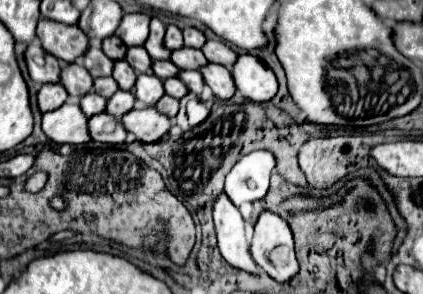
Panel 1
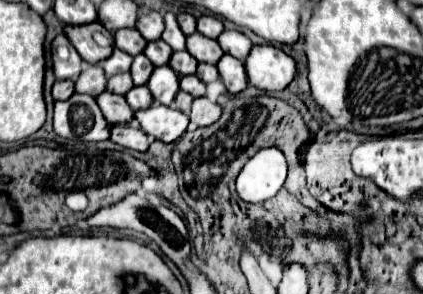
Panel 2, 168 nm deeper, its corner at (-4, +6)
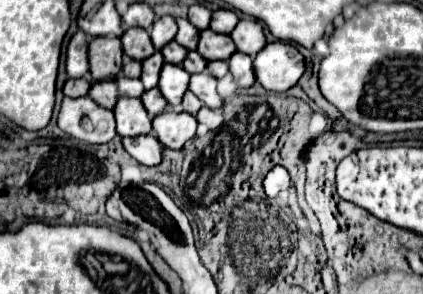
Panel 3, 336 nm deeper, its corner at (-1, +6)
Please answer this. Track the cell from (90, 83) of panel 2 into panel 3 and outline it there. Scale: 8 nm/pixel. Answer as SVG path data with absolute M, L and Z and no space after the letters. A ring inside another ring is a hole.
M92 82L92 90L88 92L88 96L92 100L96 100L100 106L108 108L108 110L114 110L120 94L118 94L118 86L116 82Z

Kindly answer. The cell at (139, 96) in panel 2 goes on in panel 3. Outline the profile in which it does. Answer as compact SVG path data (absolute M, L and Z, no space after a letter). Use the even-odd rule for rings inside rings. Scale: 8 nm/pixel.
M158 88L146 90L146 94L144 94L142 102L144 102L144 106L146 106L146 110L148 110L148 114L150 114L152 118L154 118L154 116L158 116L158 114L162 114L162 112L164 112L164 108L168 106L166 98L162 96L162 92L160 92Z

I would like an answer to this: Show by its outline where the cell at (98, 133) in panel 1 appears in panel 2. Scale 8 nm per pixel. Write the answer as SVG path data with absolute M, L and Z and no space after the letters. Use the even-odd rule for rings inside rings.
M113 124L111 126L111 140L131 148L131 150L139 150L145 152L149 148L149 136L143 134L143 130L139 130L135 124Z

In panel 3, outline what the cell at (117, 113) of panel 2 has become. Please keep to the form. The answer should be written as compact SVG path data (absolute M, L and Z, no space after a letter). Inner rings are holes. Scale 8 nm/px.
M120 98L114 116L120 136L140 136L152 130L152 120L140 98Z

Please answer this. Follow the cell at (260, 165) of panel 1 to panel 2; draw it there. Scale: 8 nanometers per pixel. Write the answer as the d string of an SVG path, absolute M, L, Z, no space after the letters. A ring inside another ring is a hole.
M261 148L241 168L235 188L243 202L265 202L279 192L287 176L287 162L279 148Z

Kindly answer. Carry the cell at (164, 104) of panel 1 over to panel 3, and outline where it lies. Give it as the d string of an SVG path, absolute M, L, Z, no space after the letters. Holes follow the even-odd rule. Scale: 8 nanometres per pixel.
M188 90L186 94L184 94L184 100L182 100L182 108L184 108L184 112L188 112L188 114L192 114L192 116L196 116L198 114L198 110L202 108L204 104Z

